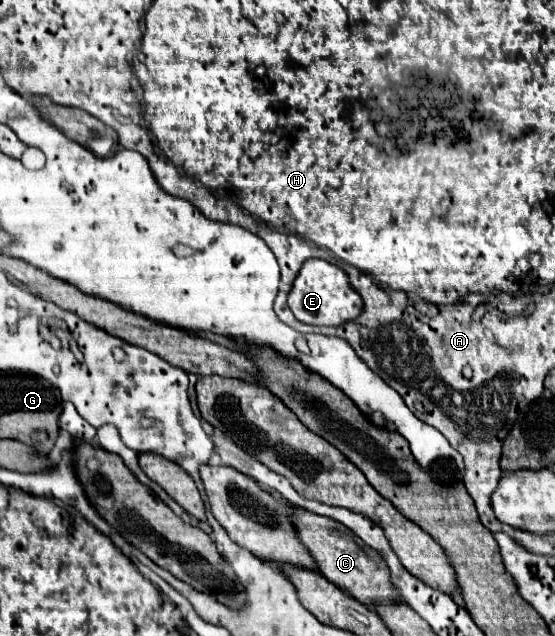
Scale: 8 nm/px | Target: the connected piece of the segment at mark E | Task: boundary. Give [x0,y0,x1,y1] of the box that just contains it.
[289,258,363,326]

